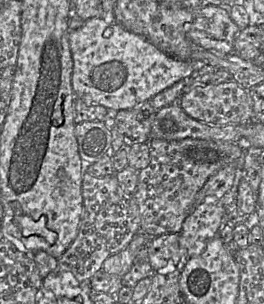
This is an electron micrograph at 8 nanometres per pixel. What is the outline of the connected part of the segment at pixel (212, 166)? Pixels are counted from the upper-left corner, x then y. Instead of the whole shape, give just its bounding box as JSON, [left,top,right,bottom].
[133,138,246,238]

